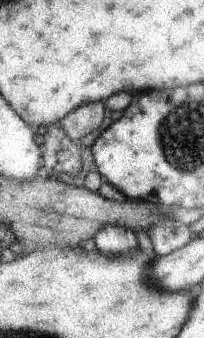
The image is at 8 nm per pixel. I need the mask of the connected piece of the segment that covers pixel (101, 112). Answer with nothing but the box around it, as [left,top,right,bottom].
[62,101,108,142]

